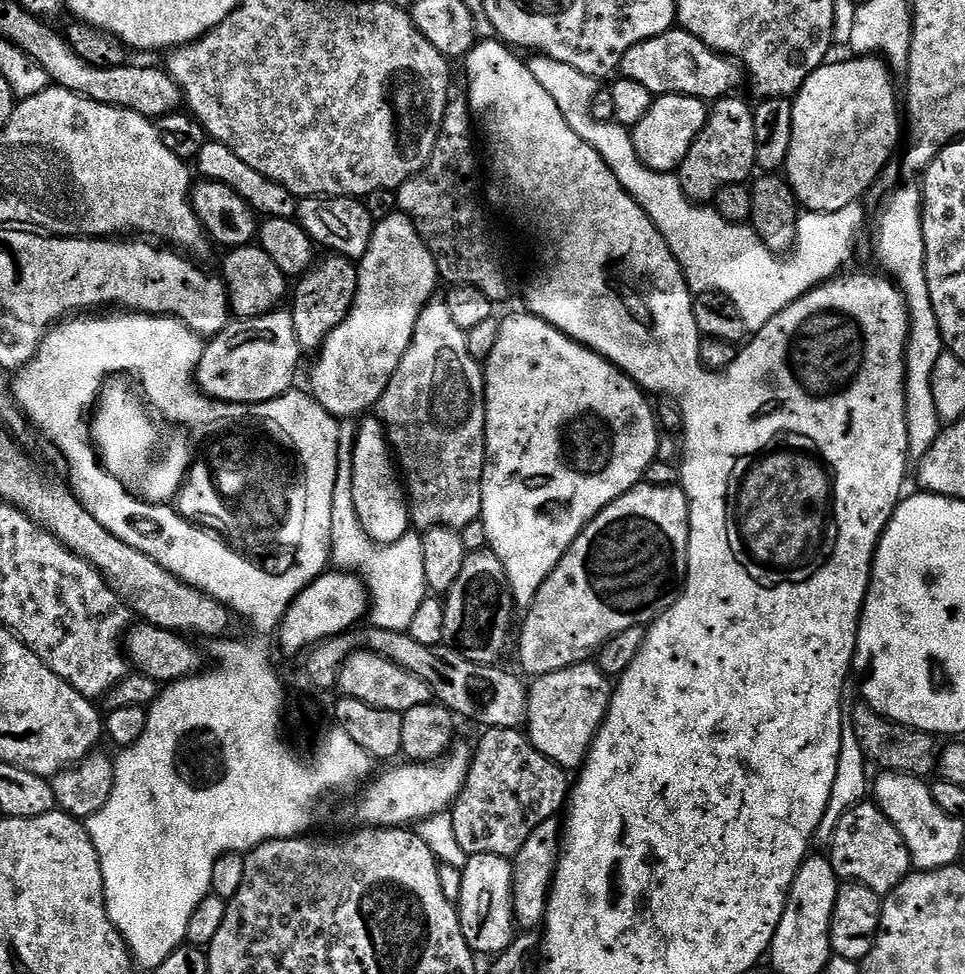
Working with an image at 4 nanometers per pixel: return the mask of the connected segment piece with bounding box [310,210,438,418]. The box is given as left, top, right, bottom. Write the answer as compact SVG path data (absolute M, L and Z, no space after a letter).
M399 210L393 212L393 216L375 221L370 246L358 262L360 277L352 309L345 320L328 335L318 350L315 357L317 360L312 364L310 395L337 418L360 418L367 413L364 412L367 408L368 411L375 409L382 394L386 394L386 386L390 386L390 378L394 378L394 370L398 370L398 362L402 362L402 354L406 354L414 338L414 326L418 326L422 310L437 295L438 273L430 250L412 225L412 219Z

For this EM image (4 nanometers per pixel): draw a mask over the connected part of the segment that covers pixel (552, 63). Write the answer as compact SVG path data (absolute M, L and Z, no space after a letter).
M537 55L532 60L529 59L527 65L534 74L534 78L538 78L539 84L549 92L550 98L554 98L554 102L558 102L562 114L568 117L572 129L590 147L598 150L598 154L604 159L606 166L610 166L614 178L618 178L618 182L623 188L640 203L640 208L654 222L656 229L664 235L664 241L670 246L674 258L680 264L683 274L688 280L689 289L696 294L718 292L720 295L730 298L730 302L734 302L734 306L738 306L740 316L746 322L749 333L759 332L760 328L766 326L766 322L770 322L770 318L778 315L785 306L802 298L809 290L823 284L825 280L833 279L843 269L840 267L851 258L852 251L856 248L856 239L860 236L860 227L864 224L863 203L857 202L850 206L842 206L842 210L833 212L801 211L796 245L792 248L790 255L785 258L783 255L771 252L748 224L727 224L716 213L715 207L701 206L690 199L682 190L679 175L671 172L655 172L647 168L634 150L632 133L629 129L615 122L610 124L598 122L592 113L594 94L601 91L602 88L601 81L597 77L582 74L582 70L574 70L574 66L566 66L566 62L551 60L549 56Z

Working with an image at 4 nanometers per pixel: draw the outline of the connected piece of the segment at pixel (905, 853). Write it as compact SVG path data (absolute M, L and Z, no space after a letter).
M861 802L842 814L826 856L841 881L870 886L882 898L913 871L910 850L898 834L898 826L882 814L875 802Z

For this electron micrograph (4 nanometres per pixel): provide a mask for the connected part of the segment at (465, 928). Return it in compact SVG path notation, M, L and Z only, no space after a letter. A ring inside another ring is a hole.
M478 854L469 856L468 864L462 869L462 890L458 903L460 925L466 942L472 947L473 953L481 957L495 958L507 951L508 947L517 939L516 913L514 911L514 864L507 856L494 854Z

